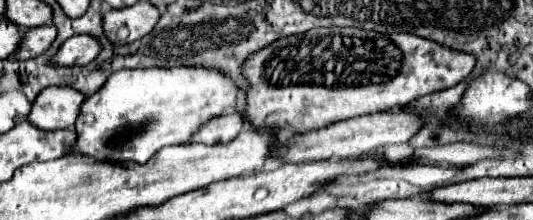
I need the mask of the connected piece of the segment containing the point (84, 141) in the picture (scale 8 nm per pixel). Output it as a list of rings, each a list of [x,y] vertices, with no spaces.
[[[204,66],[138,68],[120,70],[82,106],[76,130],[80,134],[74,150],[82,150],[100,162],[144,164],[160,148],[188,144],[210,118],[236,110],[238,86],[228,74]]]

